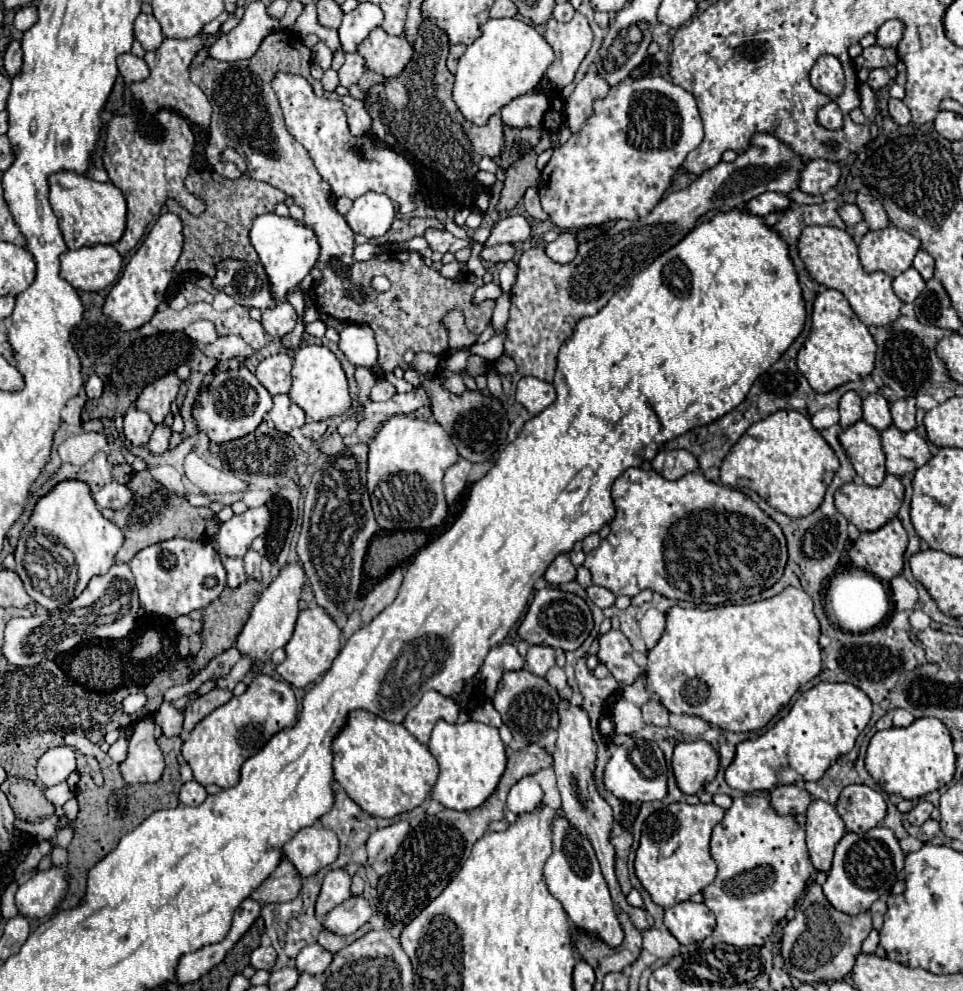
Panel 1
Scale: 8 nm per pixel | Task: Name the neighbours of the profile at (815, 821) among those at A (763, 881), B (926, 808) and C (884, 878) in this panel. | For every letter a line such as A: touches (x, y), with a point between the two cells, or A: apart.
A: touches (806, 849)
B: apart
C: touches (833, 851)

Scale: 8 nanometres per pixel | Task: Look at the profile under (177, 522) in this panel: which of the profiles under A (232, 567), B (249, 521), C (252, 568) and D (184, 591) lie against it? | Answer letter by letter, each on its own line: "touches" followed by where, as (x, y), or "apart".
A: apart
B: touches (216, 533)
C: apart
D: touches (169, 539)

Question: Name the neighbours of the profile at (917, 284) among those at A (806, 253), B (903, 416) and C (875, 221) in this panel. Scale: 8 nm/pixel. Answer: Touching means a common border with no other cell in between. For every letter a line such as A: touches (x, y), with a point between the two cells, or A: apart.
A: touches (894, 292)
B: apart
C: apart

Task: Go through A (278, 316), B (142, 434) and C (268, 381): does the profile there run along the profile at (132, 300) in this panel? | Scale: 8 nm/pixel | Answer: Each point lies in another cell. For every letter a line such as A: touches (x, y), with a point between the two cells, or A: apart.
A: apart
B: apart
C: apart

